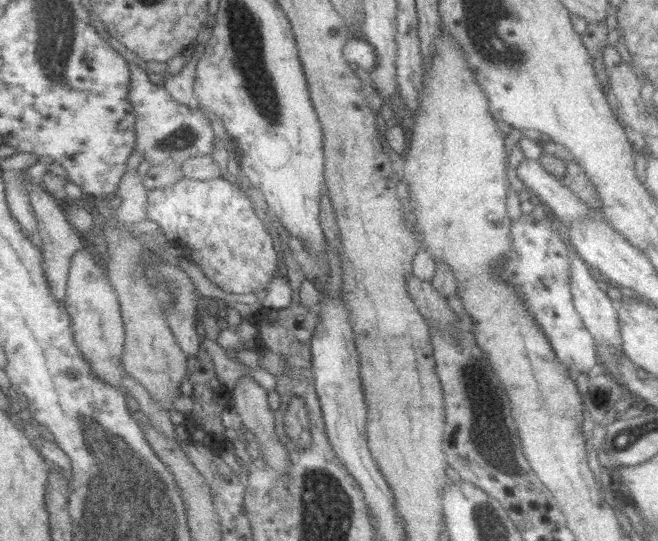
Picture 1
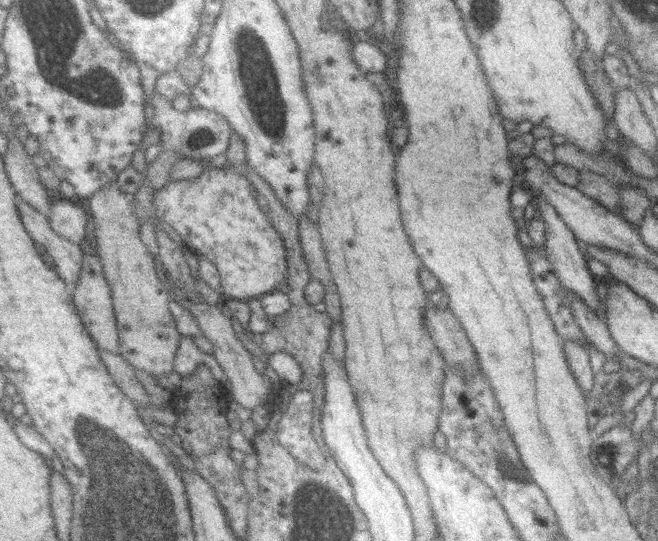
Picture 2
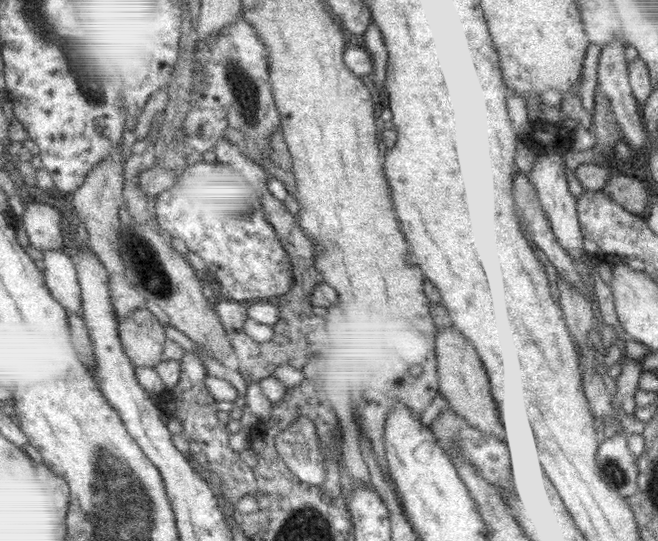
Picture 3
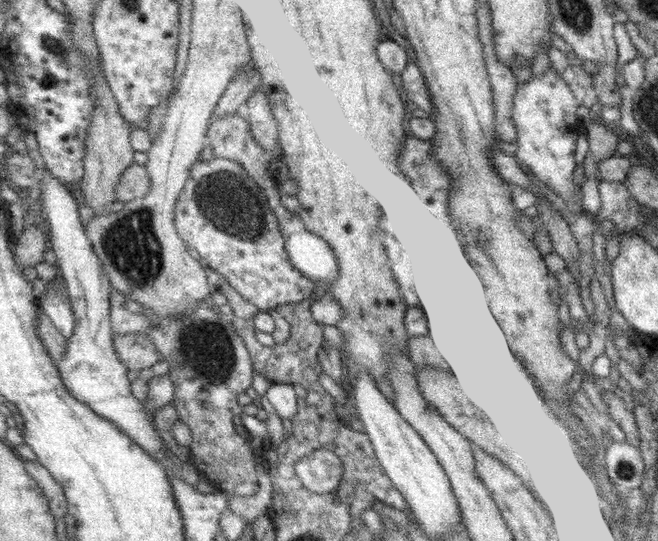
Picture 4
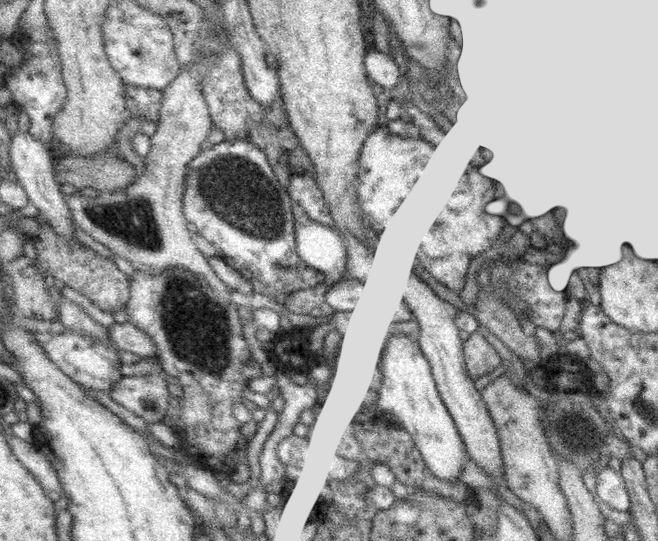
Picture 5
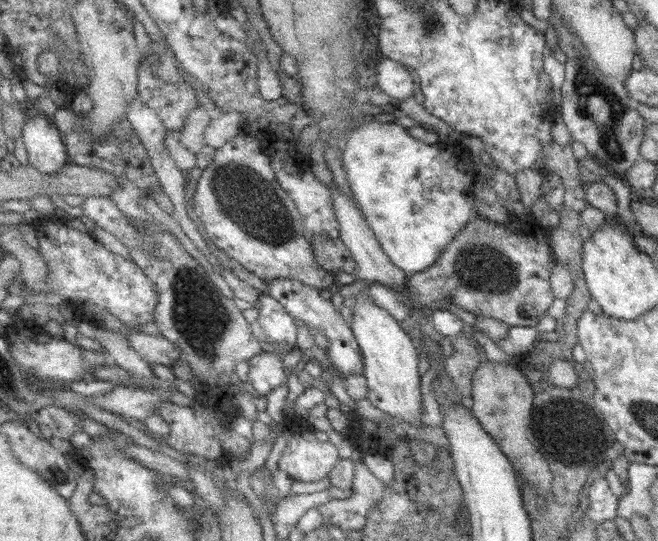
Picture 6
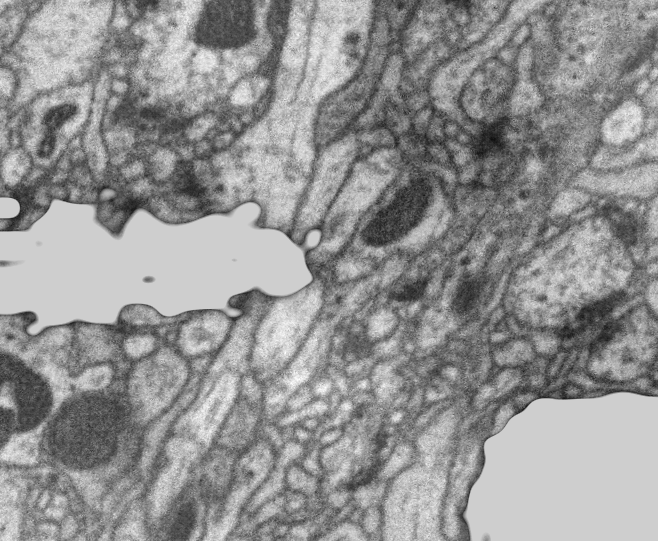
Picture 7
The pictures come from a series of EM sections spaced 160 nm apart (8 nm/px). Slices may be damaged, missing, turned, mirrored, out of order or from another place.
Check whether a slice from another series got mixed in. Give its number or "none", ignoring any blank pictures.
none

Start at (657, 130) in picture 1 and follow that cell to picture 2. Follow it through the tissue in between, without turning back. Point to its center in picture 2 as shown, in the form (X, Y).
(631, 121)

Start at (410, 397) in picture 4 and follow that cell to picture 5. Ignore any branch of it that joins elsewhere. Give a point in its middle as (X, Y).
(440, 338)

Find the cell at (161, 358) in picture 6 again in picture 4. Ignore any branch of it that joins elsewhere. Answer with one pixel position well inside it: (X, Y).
(138, 350)

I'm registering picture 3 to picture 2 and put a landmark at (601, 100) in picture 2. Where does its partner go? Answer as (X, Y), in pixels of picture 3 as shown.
(620, 95)

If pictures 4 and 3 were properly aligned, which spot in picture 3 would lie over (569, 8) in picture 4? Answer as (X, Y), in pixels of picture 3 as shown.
(581, 7)

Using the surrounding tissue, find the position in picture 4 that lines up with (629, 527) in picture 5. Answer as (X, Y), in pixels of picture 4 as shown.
(642, 512)

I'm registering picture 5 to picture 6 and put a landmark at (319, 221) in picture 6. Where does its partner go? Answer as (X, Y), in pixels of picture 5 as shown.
(313, 219)

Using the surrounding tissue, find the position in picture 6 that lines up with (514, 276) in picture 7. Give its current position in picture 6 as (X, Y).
(143, 276)

